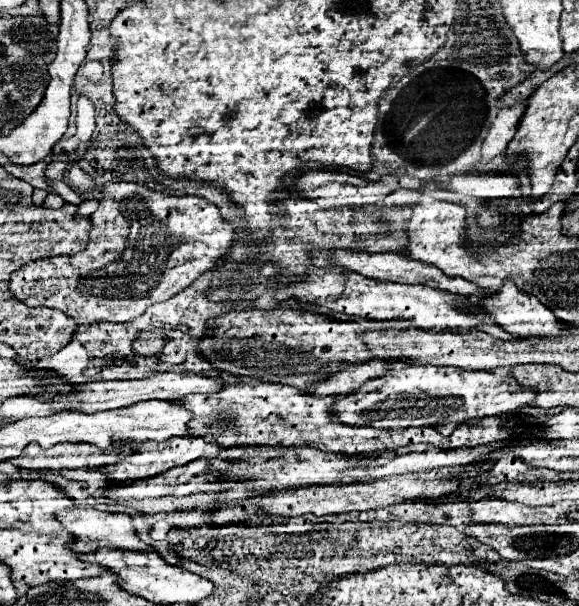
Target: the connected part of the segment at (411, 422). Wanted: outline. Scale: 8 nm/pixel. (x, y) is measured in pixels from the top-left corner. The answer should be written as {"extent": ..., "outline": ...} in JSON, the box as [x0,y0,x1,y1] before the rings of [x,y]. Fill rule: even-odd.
{"extent":[330,365,536,429],"outline":[[[410,365],[404,369],[392,369],[382,377],[374,377],[358,389],[358,393],[350,393],[350,397],[338,397],[330,409],[342,425],[370,425],[376,429],[406,429],[406,427],[426,427],[442,421],[468,421],[476,417],[494,417],[500,413],[516,411],[528,405],[536,397],[536,391],[522,389],[508,373],[502,369],[496,373],[490,371],[464,371],[458,367],[434,367],[434,365]]]}

